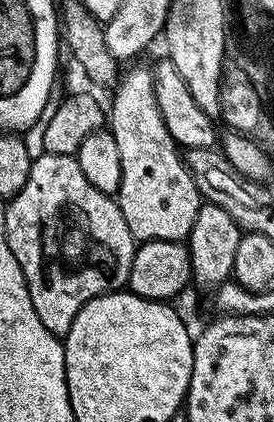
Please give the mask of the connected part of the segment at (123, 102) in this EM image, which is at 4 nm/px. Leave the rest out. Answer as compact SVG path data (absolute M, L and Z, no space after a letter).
M149 67L130 68L127 72L125 69L114 90L114 101L108 104L108 130L112 138L116 138L116 147L120 149L120 186L116 199L124 214L124 222L128 222L128 230L138 242L185 241L204 201L196 190L196 182L192 182L192 174L186 169L186 161L180 151L180 145L172 138L172 134L168 134L168 126L164 126L164 118L160 114L154 93L154 73Z

